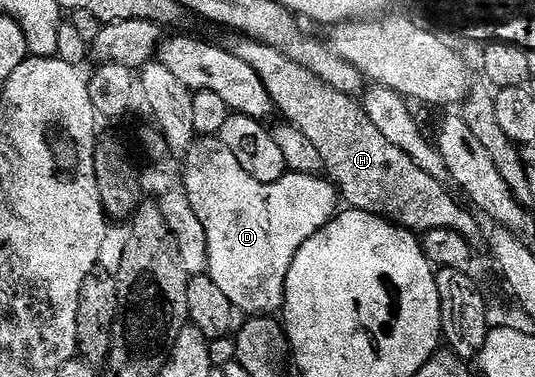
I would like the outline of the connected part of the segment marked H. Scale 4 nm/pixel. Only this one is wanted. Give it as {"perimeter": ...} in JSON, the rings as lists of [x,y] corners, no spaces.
{"perimeter":[[[229,35],[229,38],[223,41],[223,48],[231,55],[235,55],[235,59],[243,59],[243,63],[247,63],[251,71],[255,71],[255,75],[263,79],[263,87],[267,87],[267,95],[271,95],[274,110],[278,114],[282,113],[285,116],[282,118],[288,124],[294,125],[307,139],[311,139],[313,146],[319,151],[328,180],[336,185],[337,192],[346,206],[359,211],[367,211],[371,215],[385,217],[394,225],[412,229],[418,235],[424,235],[436,229],[450,229],[468,239],[475,238],[476,233],[478,236],[479,225],[477,229],[477,221],[473,218],[474,210],[469,207],[464,209],[445,190],[446,182],[427,175],[427,171],[419,167],[419,163],[415,163],[411,155],[405,155],[399,147],[395,147],[395,143],[389,143],[386,136],[379,131],[379,127],[371,123],[371,119],[365,114],[362,102],[356,96],[343,91],[335,91],[335,87],[323,83],[319,75],[295,63],[295,59],[283,55],[283,51],[262,41],[255,41],[252,37]]]}

